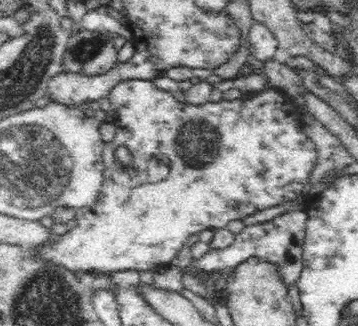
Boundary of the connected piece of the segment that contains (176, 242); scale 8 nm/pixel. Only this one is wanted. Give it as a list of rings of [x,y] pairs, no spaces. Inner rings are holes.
[[[135,78],[127,81],[121,81],[114,85],[106,95],[112,108],[118,112],[119,118],[115,125],[117,126],[116,136],[111,143],[107,143],[104,150],[104,166],[106,169],[106,181],[102,190],[102,196],[99,196],[98,204],[91,209],[82,209],[77,211],[74,218],[77,226],[68,229],[63,235],[53,236],[51,239],[37,244],[35,248],[25,250],[28,259],[38,260],[52,268],[63,269],[65,272],[72,273],[73,276],[88,284],[91,280],[97,280],[99,277],[110,276],[111,273],[127,273],[145,271],[159,272],[167,266],[171,266],[178,257],[180,249],[187,242],[189,235],[198,234],[204,229],[214,228],[215,230],[227,227],[229,221],[240,220],[247,215],[275,207],[284,201],[294,200],[301,193],[303,187],[310,182],[309,175],[317,167],[320,156],[317,153],[317,145],[302,130],[299,121],[299,110],[289,103],[281,91],[276,89],[261,89],[258,92],[246,93],[235,100],[222,100],[221,102],[209,102],[199,106],[193,106],[183,100],[177,100],[171,92],[160,90],[148,78]],[[125,148],[131,153],[131,160],[126,164],[117,158],[117,151]]]

